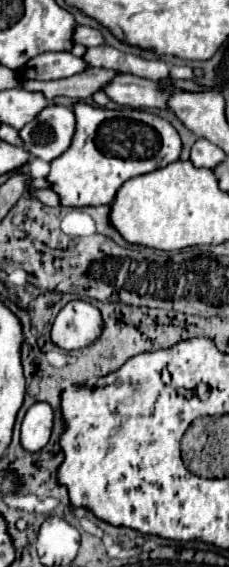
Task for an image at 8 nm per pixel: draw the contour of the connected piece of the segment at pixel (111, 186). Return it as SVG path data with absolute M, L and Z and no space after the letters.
M75 104L73 112L77 124L71 146L51 162L51 172L47 176L47 182L59 196L61 206L111 204L119 186L129 178L153 172L179 160L179 134L161 116L133 108L107 110L87 104Z

